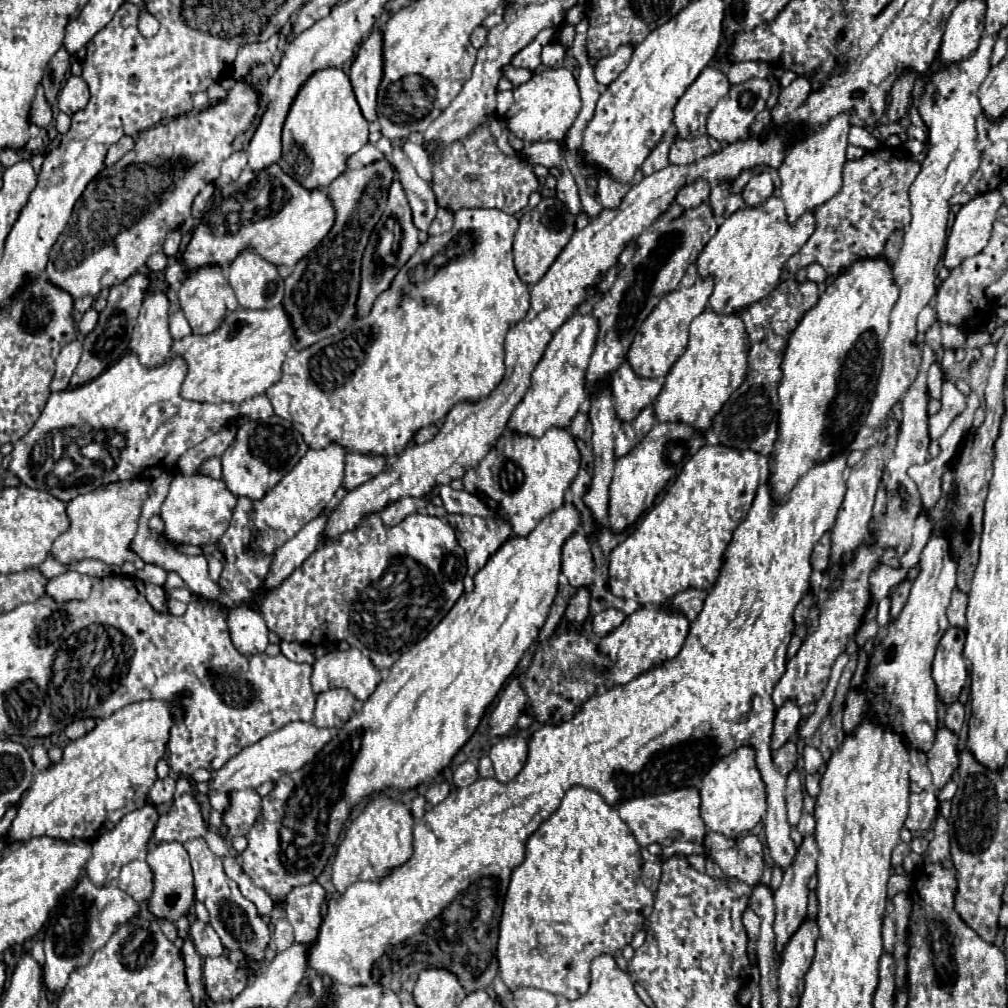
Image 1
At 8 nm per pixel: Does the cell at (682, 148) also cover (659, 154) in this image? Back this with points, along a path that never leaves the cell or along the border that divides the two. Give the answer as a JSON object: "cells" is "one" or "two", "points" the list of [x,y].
{"cells":"two","points":[[670,164],[668,158],[669,149],[671,148],[671,145],[674,143],[676,135]]}

